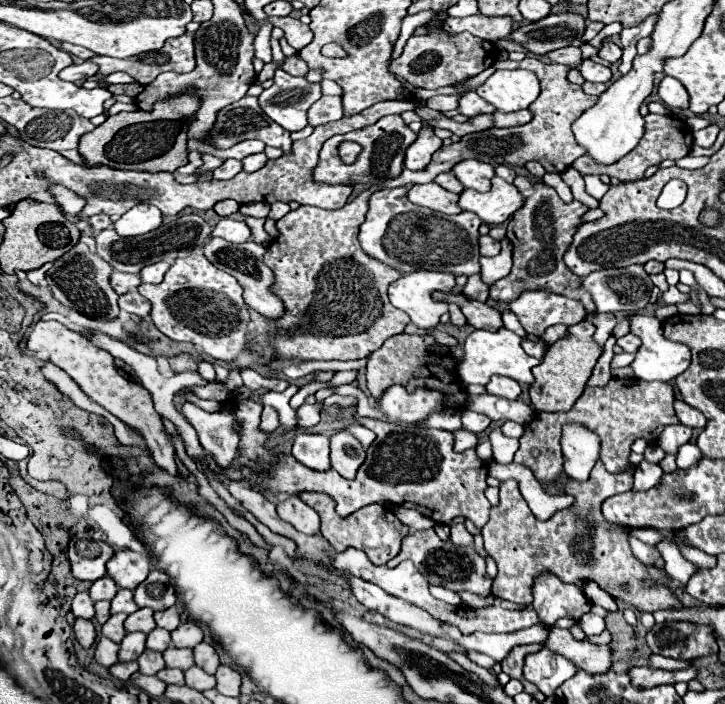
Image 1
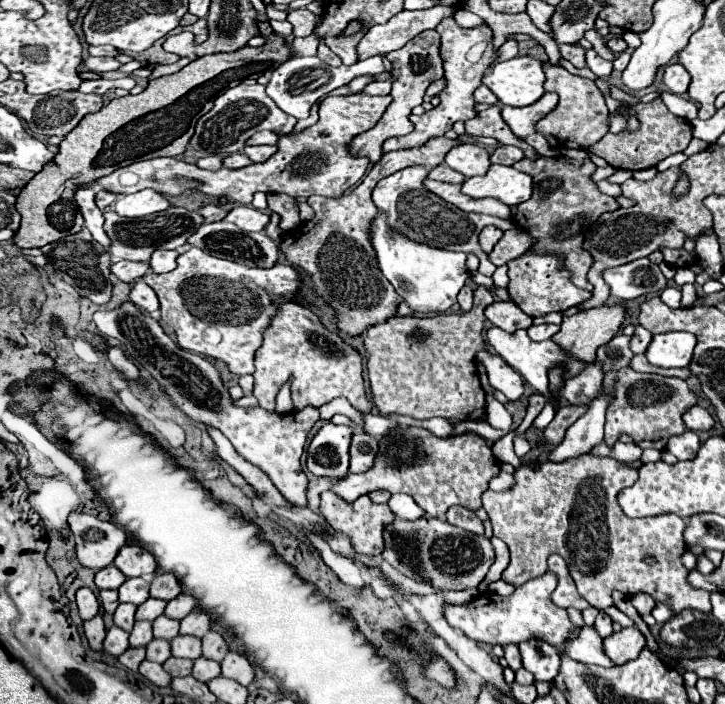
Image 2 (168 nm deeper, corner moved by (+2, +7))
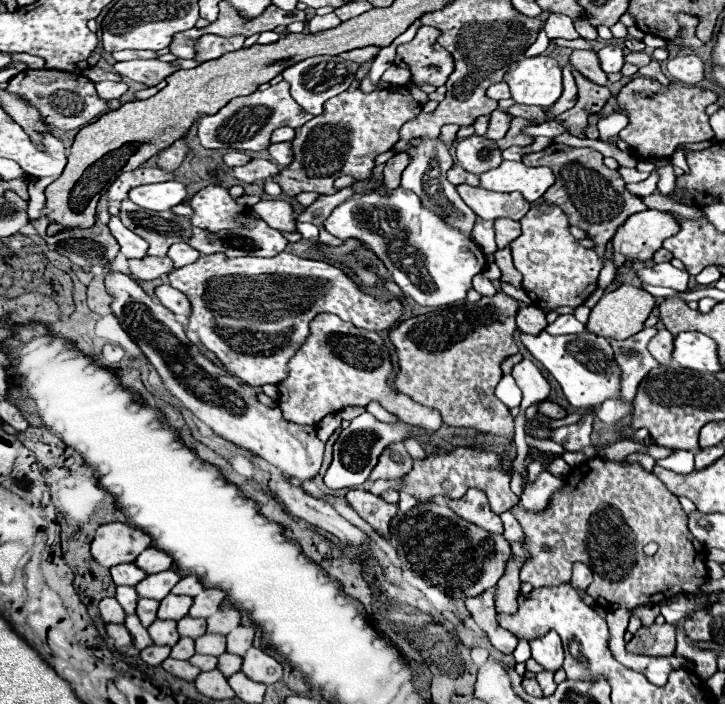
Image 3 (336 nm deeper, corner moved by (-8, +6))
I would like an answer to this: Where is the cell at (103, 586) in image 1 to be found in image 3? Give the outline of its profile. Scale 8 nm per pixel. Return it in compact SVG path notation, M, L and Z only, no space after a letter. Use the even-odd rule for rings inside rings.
M134 562L130 564L118 564L112 570L112 580L116 586L136 586L146 578L146 572L140 570Z

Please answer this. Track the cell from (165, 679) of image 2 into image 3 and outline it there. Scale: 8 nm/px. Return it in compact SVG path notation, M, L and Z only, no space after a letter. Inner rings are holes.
M168 658L164 660L162 668L182 680L196 680L198 674L202 672L198 666L192 666L188 660L174 660L174 658Z

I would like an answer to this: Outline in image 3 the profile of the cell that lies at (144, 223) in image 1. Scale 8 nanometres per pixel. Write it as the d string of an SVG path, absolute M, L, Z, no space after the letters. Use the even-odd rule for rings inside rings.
M158 182L158 184L144 184L130 190L130 200L146 210L170 210L172 206L180 204L188 194L186 184L182 182Z

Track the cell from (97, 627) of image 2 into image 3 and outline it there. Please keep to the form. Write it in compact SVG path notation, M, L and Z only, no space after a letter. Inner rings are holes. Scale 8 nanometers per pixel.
M106 624L106 632L108 632L108 636L114 640L114 646L116 646L116 650L118 652L122 652L122 654L126 654L126 656L136 656L136 654L140 654L140 650L136 650L134 648L134 644L132 644L132 636L130 636L130 632L126 630L126 626L118 626L118 624Z

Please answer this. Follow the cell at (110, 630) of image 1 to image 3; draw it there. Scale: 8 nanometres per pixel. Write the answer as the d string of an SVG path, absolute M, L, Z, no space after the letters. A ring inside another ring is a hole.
M140 598L140 600L138 600L138 610L136 610L136 614L138 614L140 622L142 622L146 628L156 620L156 610L158 610L158 606L160 606L160 602L158 602L158 600L152 600L152 598Z

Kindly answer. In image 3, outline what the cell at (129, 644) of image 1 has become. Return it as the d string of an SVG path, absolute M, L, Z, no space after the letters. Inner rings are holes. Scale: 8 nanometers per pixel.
M154 620L148 632L154 638L154 644L160 646L174 646L180 640L180 634L176 630L176 620Z

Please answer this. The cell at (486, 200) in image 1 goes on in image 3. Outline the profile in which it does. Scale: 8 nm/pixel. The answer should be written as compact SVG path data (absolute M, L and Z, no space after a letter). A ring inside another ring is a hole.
M504 160L498 168L480 174L480 186L492 192L522 192L528 202L536 202L552 186L554 174L546 166L526 166Z

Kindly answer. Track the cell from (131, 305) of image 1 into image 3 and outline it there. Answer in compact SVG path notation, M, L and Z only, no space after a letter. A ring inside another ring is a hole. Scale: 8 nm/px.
M162 284L156 288L156 298L176 314L176 320L180 324L188 324L188 318L192 314L192 306L190 300L186 298L186 294L182 294L180 290L172 288L170 284Z

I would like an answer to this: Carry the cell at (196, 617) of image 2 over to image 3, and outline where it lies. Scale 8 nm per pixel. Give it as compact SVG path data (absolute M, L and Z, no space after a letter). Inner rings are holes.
M224 608L218 610L216 614L212 614L208 618L208 632L216 632L216 634L228 634L230 630L234 630L240 624L240 612L236 608Z

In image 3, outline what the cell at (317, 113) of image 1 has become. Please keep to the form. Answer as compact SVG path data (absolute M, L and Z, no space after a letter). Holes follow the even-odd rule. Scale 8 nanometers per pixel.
M392 64L392 66L384 72L382 80L388 80L390 84L398 84L398 86L410 86L410 84L412 84L412 72L410 72L408 68L404 68L404 66Z

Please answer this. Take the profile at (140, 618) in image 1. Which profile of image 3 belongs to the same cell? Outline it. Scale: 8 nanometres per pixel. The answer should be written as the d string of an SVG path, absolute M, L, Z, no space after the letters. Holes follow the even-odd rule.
M168 594L162 602L160 602L160 610L158 610L158 618L160 620L180 620L188 614L190 606L194 604L192 596L176 596L176 594Z

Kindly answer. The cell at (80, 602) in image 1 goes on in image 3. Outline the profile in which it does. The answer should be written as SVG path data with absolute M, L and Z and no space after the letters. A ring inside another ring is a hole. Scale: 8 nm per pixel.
M104 598L100 602L100 614L102 614L104 622L114 622L114 624L124 624L124 618L126 618L126 614L116 598Z

